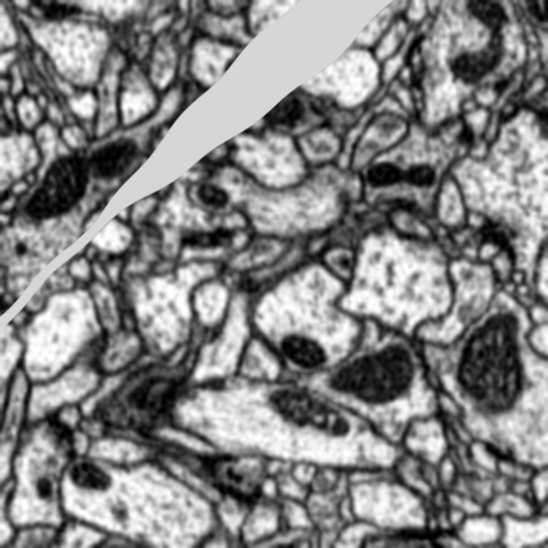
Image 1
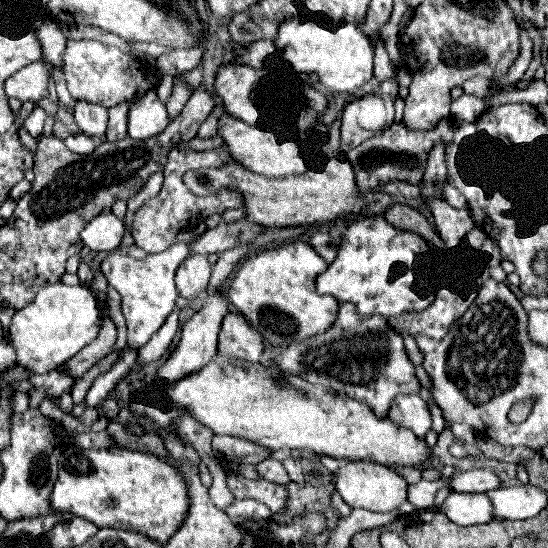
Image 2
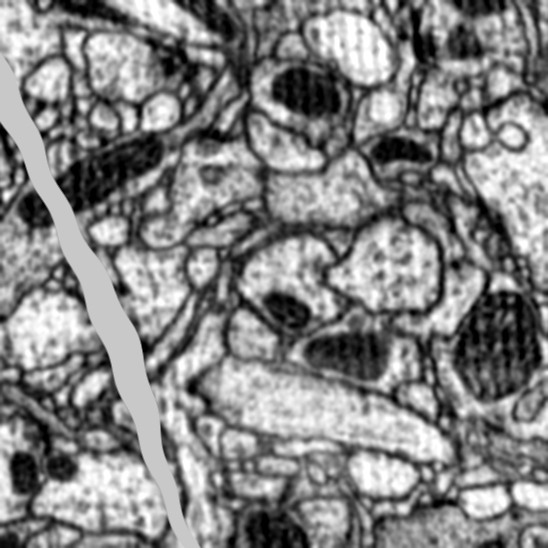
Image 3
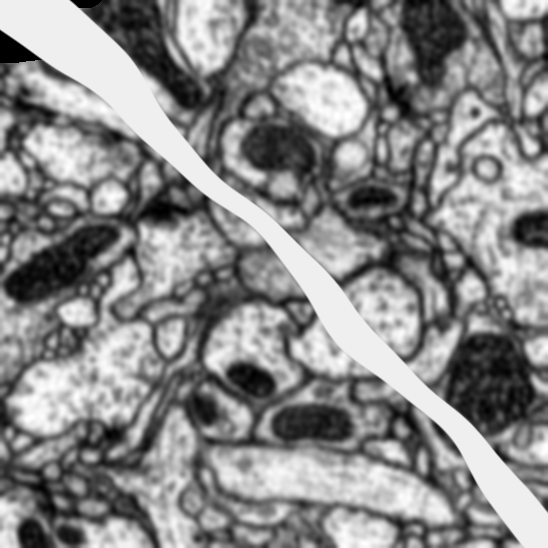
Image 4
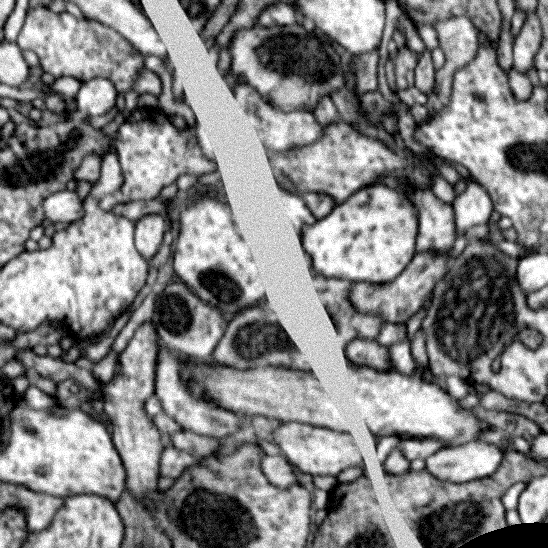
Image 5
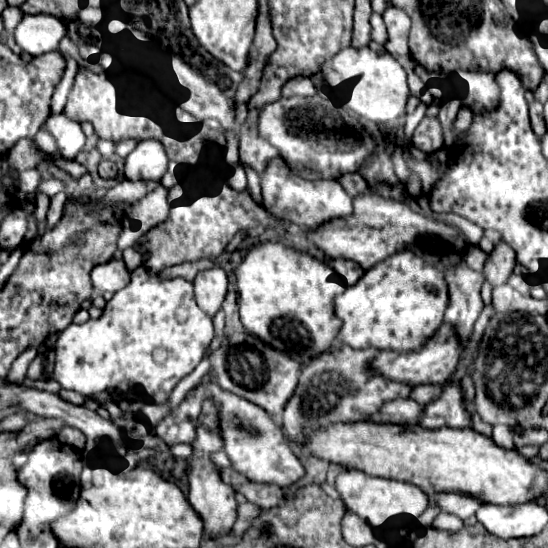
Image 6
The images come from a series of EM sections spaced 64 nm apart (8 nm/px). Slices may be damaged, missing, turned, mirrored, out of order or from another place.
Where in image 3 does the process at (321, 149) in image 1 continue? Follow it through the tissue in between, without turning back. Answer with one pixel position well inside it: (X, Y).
(336, 144)

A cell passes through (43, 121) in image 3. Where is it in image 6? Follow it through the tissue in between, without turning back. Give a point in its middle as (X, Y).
(29, 180)

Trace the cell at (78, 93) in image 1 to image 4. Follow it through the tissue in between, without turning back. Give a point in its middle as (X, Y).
(62, 209)

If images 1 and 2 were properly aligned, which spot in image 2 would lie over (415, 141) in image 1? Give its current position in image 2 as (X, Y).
(403, 127)

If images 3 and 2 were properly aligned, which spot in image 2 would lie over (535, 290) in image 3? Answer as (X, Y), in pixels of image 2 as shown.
(525, 295)

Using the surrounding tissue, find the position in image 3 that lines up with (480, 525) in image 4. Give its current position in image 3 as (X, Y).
(502, 469)

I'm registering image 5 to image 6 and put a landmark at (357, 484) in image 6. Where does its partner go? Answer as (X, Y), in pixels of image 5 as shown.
(288, 432)

